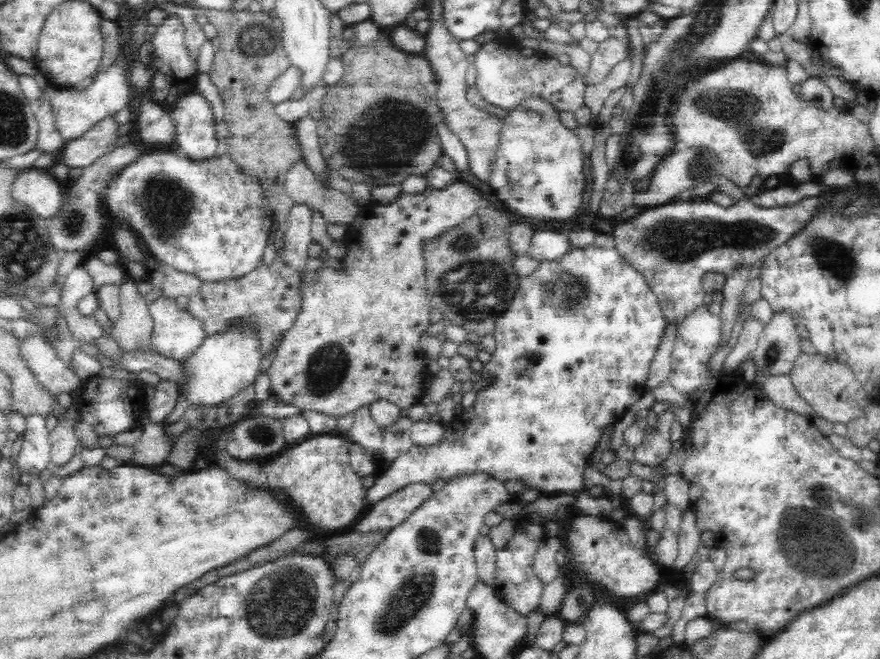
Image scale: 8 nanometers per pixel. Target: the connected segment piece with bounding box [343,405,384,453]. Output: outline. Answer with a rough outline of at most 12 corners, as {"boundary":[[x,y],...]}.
{"boundary":[[370,407],[352,413],[343,435],[370,453],[382,452],[384,430]]}

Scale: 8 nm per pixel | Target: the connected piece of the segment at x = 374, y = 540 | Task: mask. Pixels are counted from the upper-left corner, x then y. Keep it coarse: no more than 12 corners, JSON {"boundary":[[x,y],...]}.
{"boundary":[[348,530],[324,540],[326,561],[353,552],[357,573],[388,530]]}

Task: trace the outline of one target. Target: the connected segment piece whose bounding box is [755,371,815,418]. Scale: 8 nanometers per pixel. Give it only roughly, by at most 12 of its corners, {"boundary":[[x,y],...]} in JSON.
{"boundary":[[760,375],[756,384],[777,407],[812,418],[815,410],[789,375]]}

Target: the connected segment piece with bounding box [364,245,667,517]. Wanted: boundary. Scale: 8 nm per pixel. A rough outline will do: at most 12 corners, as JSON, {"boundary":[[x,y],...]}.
{"boundary":[[616,248],[520,276],[493,381],[377,474],[576,495],[667,328]]}

